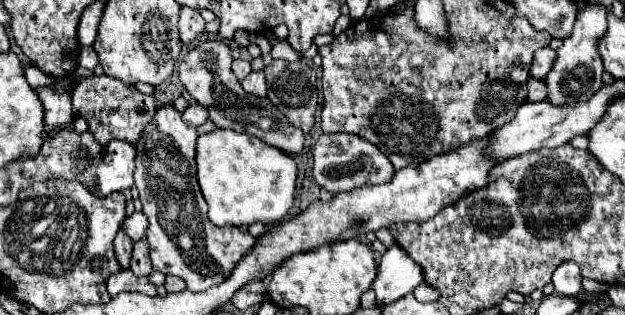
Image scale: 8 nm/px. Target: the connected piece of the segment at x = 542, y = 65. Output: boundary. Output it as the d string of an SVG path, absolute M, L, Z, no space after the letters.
M550 46L546 48L540 48L534 56L534 64L532 64L532 76L534 78L544 78L550 70L552 70L552 64L556 60L556 50L552 50Z

